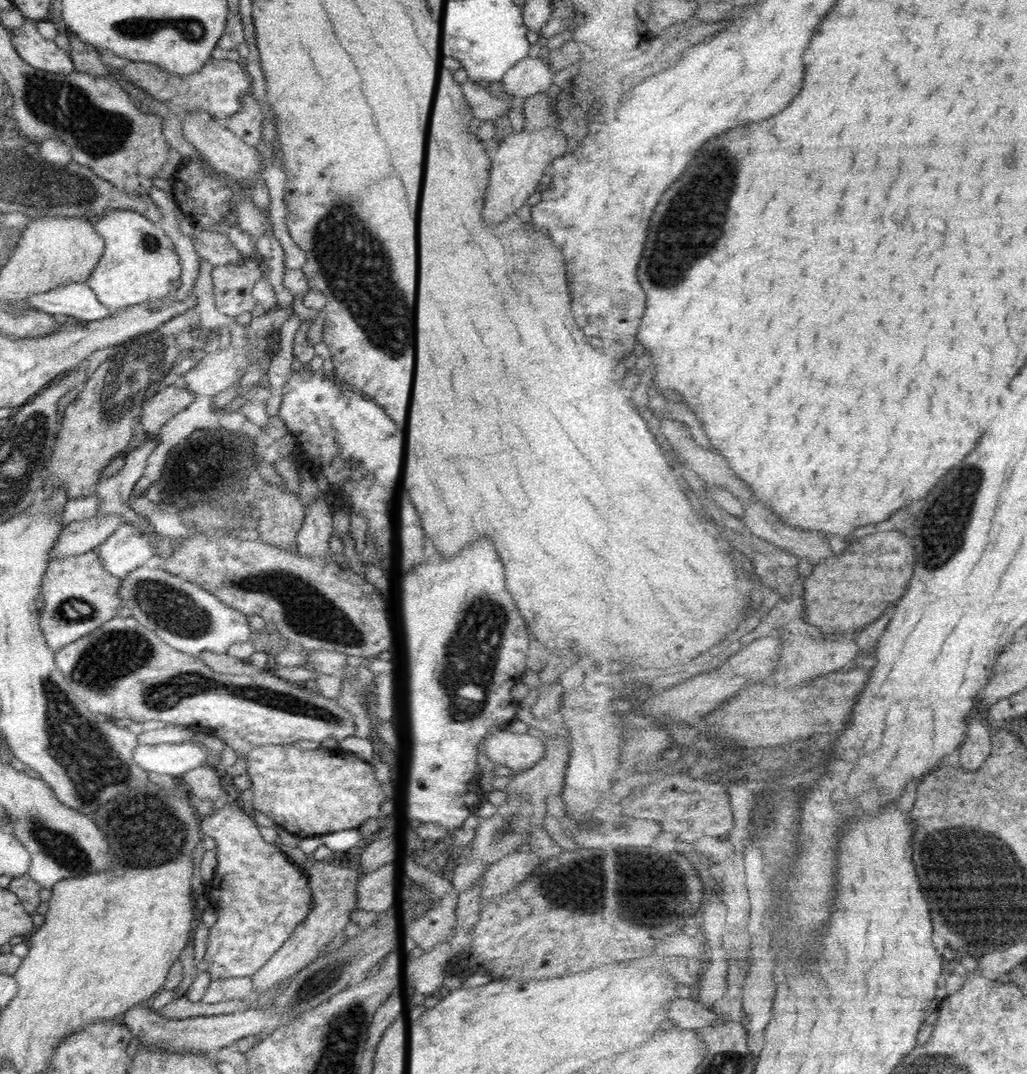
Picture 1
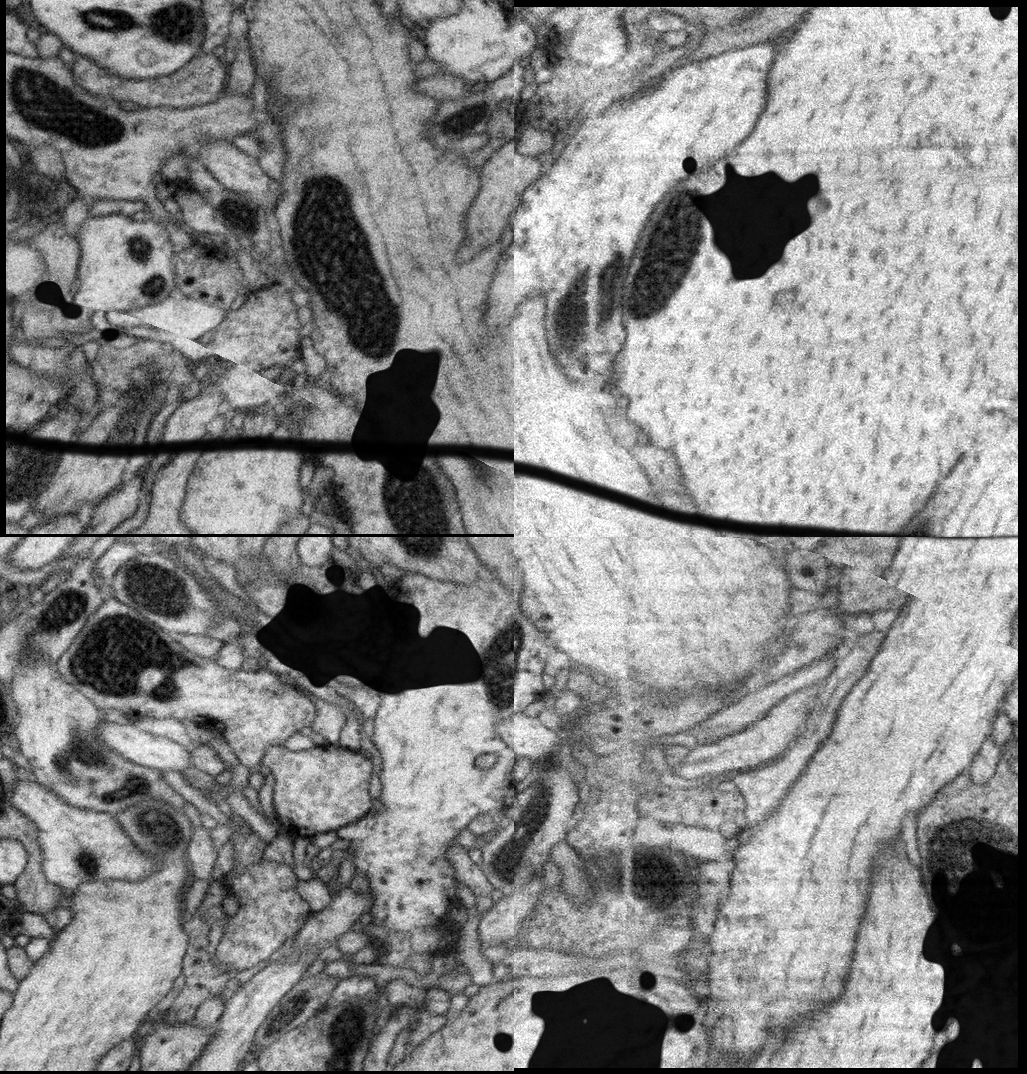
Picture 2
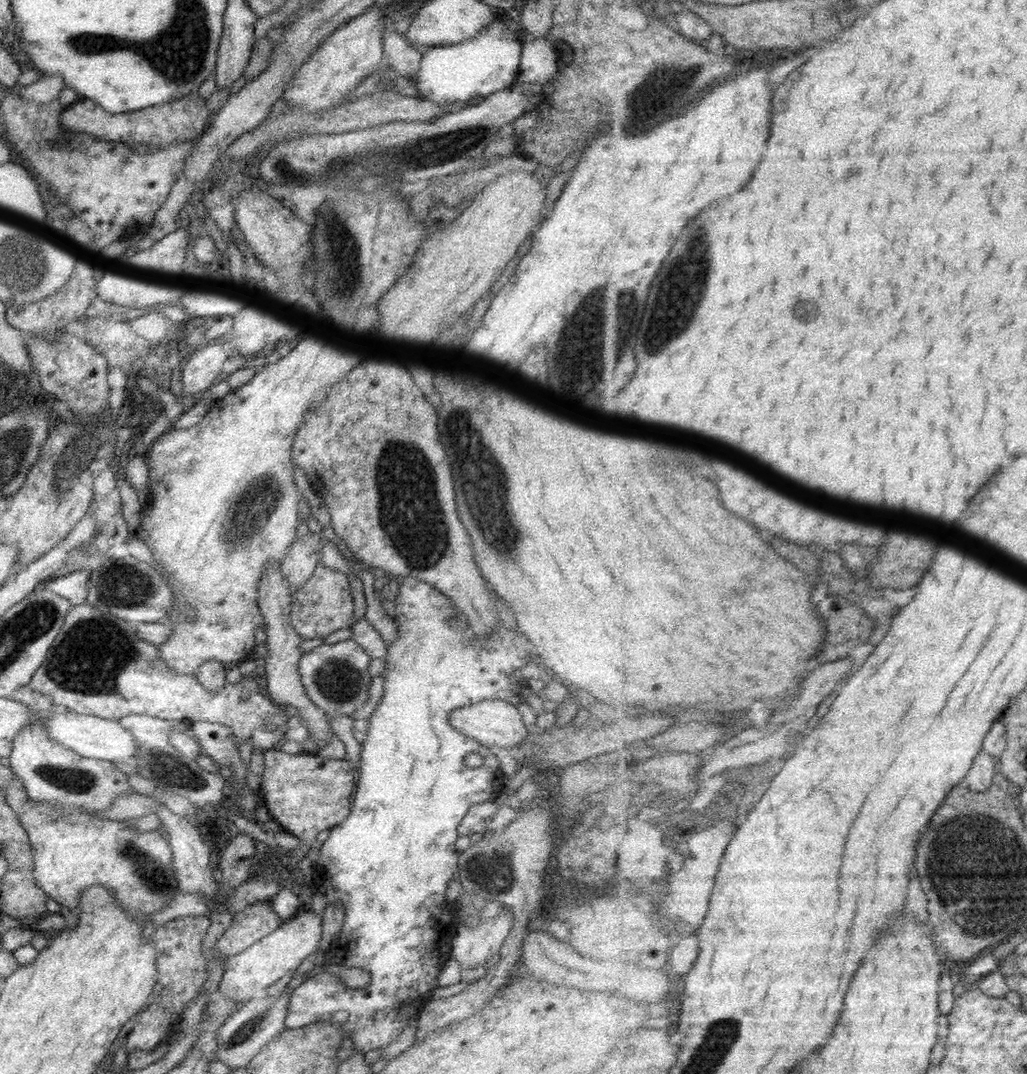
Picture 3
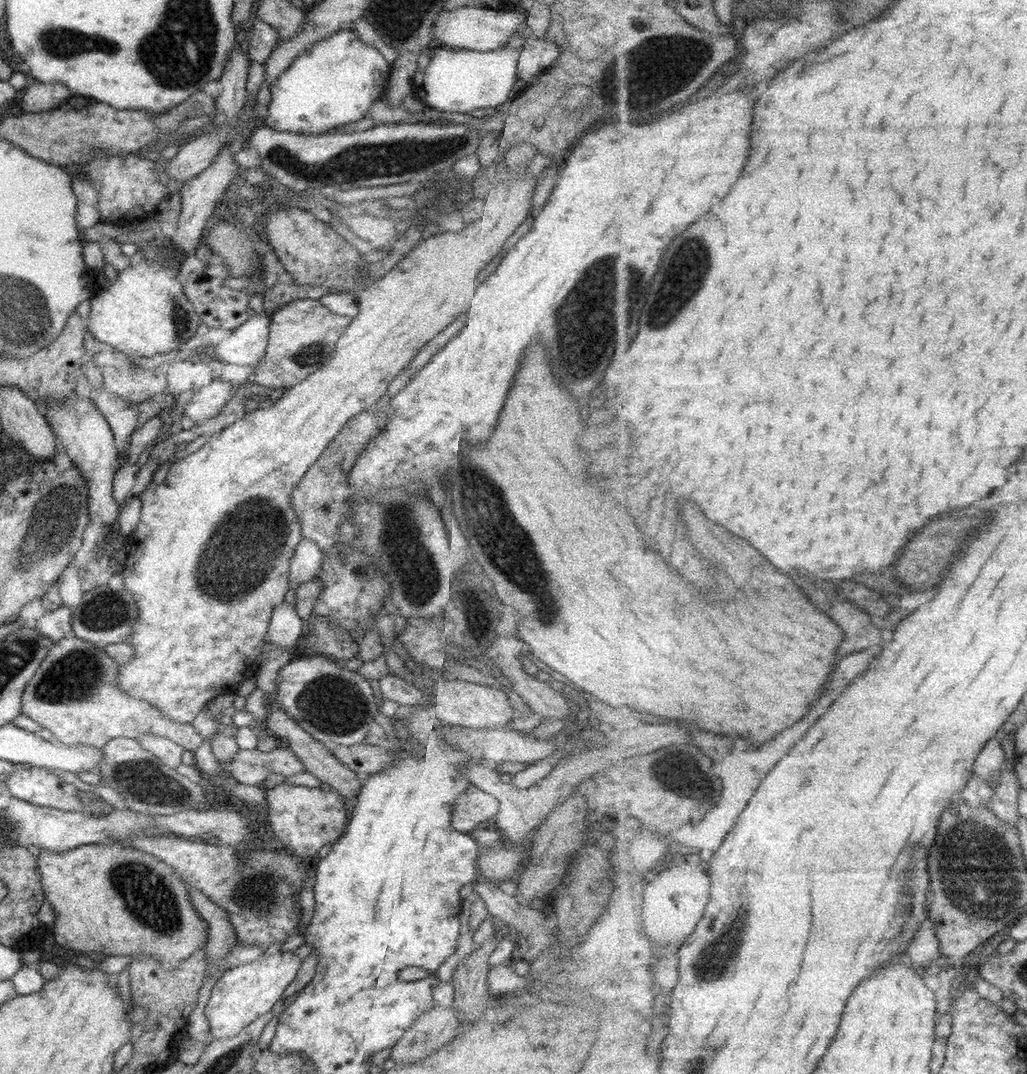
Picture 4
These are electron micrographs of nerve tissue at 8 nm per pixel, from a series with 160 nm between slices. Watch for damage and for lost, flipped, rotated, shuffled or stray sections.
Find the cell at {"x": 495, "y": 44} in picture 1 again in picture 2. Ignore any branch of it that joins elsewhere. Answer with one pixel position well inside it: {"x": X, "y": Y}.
{"x": 481, "y": 43}

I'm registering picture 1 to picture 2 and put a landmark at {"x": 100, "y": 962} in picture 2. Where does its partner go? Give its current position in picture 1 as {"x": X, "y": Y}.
{"x": 88, "y": 963}

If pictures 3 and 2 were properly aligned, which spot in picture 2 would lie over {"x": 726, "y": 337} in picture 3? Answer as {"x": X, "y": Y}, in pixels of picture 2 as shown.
{"x": 707, "y": 323}

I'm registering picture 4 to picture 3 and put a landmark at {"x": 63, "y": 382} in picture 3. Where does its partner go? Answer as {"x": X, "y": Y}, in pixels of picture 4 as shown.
{"x": 56, "y": 411}

